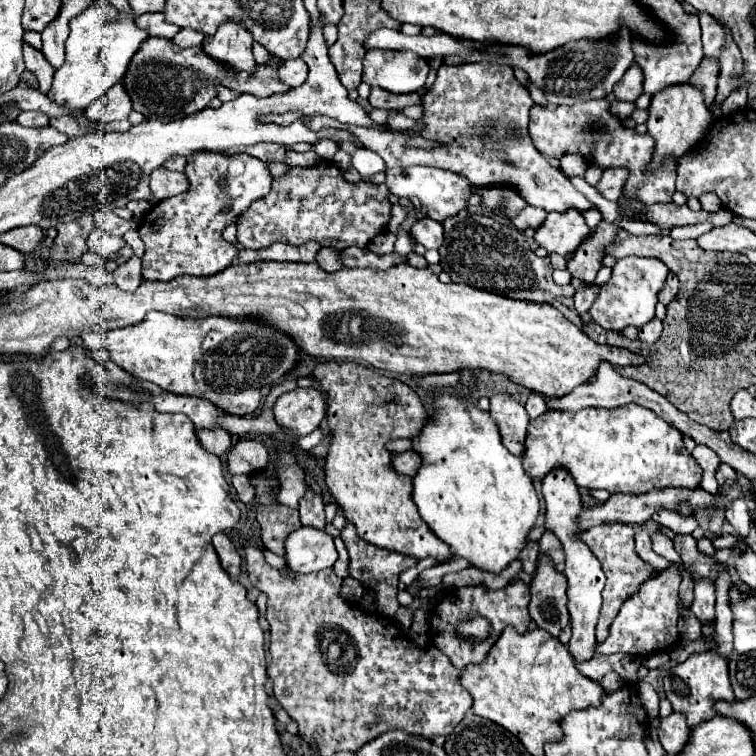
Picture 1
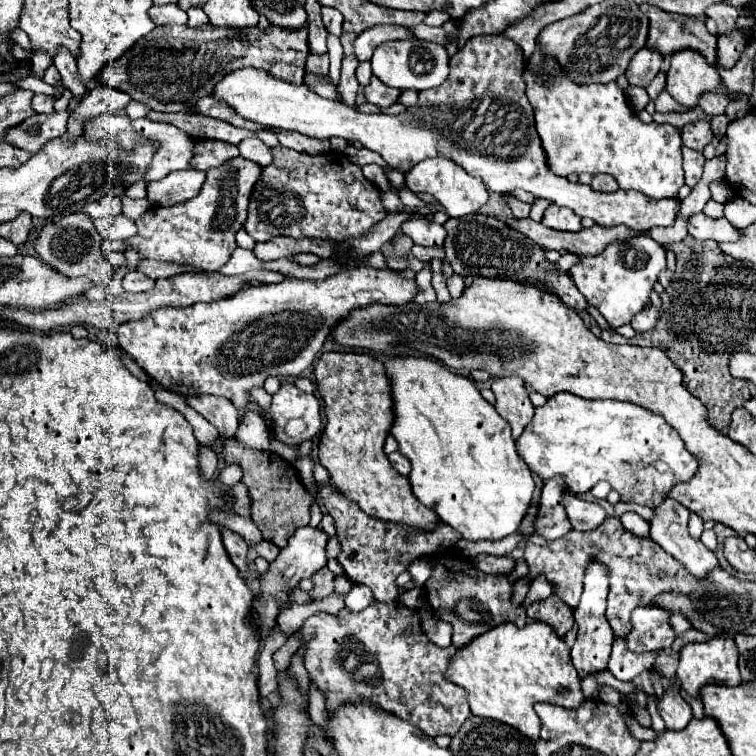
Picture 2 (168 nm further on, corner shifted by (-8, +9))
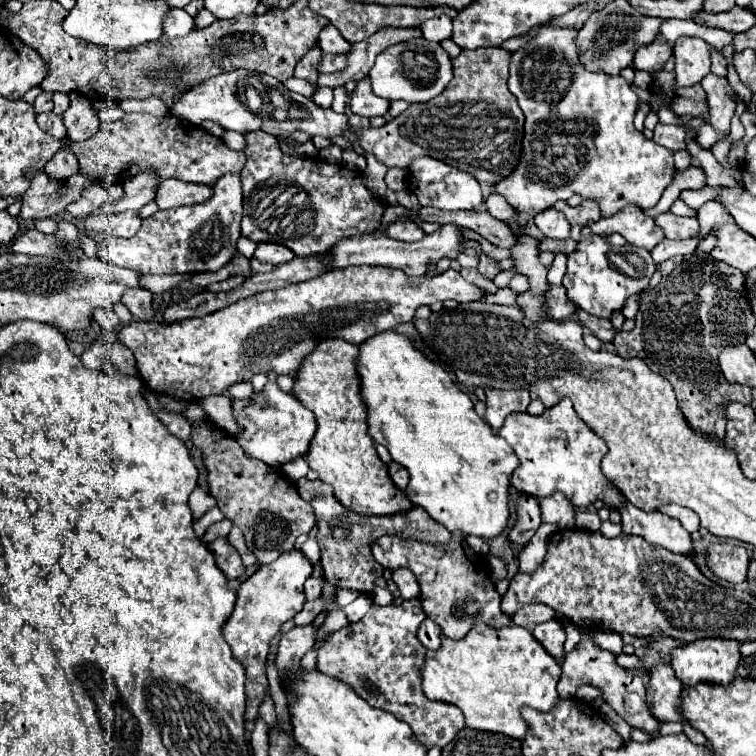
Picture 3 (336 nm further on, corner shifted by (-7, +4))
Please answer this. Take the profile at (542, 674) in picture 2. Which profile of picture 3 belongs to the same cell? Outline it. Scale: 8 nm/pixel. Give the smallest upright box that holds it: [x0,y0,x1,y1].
[423,621,561,741]

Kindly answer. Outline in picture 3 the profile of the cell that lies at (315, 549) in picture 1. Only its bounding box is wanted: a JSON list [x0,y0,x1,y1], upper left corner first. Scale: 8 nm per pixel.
[225,549,313,721]

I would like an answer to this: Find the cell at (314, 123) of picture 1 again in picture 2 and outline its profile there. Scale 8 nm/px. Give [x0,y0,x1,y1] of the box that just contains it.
[212,34,678,232]

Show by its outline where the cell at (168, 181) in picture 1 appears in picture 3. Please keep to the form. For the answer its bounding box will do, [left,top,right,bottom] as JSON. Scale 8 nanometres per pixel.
[155,179,213,209]

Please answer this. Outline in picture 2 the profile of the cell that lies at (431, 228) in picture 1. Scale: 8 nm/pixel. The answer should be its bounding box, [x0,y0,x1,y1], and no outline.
[400,218,446,246]

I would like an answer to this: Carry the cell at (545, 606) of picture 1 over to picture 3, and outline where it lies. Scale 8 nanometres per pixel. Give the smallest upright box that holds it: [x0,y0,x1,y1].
[533,619,565,661]

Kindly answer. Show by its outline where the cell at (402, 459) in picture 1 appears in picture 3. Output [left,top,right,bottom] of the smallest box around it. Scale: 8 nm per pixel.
[389,461,409,489]

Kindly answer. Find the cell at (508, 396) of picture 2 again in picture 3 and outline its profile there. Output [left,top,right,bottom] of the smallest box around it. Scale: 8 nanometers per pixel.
[485,389,529,431]

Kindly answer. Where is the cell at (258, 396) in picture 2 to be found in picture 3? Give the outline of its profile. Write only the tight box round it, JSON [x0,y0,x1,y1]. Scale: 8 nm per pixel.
[227,383,253,399]

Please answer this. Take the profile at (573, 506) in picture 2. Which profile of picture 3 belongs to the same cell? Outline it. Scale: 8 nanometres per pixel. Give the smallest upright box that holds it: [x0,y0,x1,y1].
[539,493,575,529]

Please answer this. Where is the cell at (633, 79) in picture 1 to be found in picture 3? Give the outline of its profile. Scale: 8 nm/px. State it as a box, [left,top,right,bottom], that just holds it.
[635,39,671,73]

